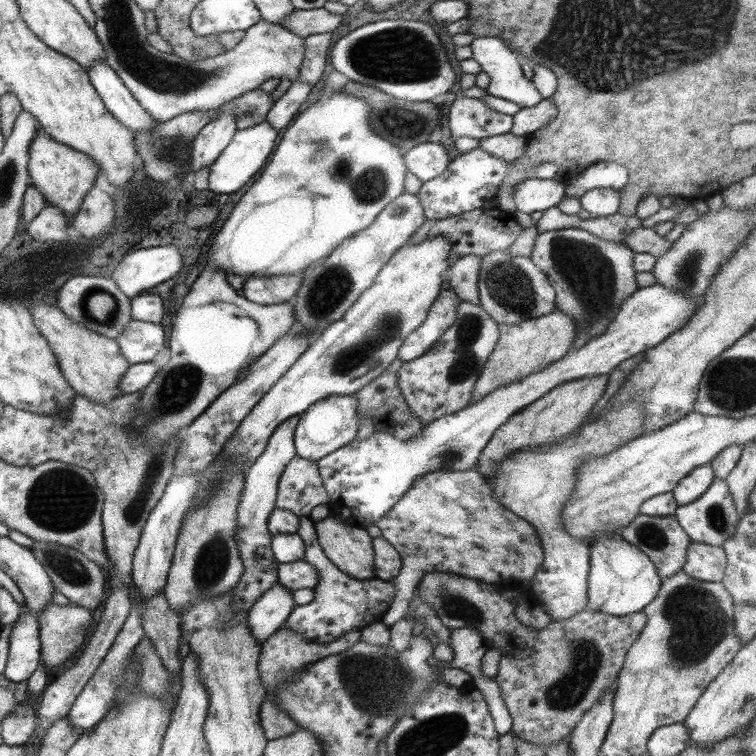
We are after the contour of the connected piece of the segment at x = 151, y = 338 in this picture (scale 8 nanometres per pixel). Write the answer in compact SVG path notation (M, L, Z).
M131 319L116 338L127 364L147 363L163 348L165 334L159 323Z

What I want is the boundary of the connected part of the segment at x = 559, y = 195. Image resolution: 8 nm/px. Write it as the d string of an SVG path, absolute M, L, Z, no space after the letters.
M526 178L513 191L515 209L526 214L555 207L564 196L562 180Z

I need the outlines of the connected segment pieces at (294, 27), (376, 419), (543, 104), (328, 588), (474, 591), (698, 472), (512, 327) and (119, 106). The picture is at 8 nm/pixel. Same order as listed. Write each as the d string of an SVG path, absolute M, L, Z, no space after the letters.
M323 7L294 10L281 21L281 27L304 39L312 34L331 33L339 26L342 16L335 16Z
M398 359L393 360L385 371L370 380L369 383L365 383L365 386L358 388L352 394L356 398L356 414L359 417L365 416L367 420L371 419L374 432L386 432L395 440L407 440L412 437L412 434L420 432L424 427L424 424L411 414L397 386L397 371L401 368L401 364Z
M551 97L541 99L531 108L520 108L512 116L511 134L525 136L540 127L548 125L557 114L556 106Z
M323 504L313 508L307 517L298 517L296 533L305 546L302 559L316 568L319 580L318 585L313 588L313 600L301 606L294 605L294 609L283 624L283 627L297 631L297 634L300 634L304 640L307 639L314 643L331 642L334 638L339 638L346 632L353 629L359 631L364 626L379 621L382 612L385 612L394 597L394 590L390 581L374 578L360 582L343 574L328 561L317 542L312 522L317 522L317 520L321 520L330 514L330 504Z
M425 571L418 580L414 595L426 602L447 628L472 628L484 638L487 647L500 649L500 661L494 676L501 691L503 704L510 715L510 732L531 745L553 745L570 737L573 728L586 711L593 708L606 688L614 688L626 650L638 637L646 623L643 611L616 617L587 608L571 618L550 622L540 630L523 626L514 615L509 601L490 584L448 571Z
M710 462L696 466L680 479L673 487L673 490L670 490L673 500L678 505L684 505L685 503L697 500L701 494L705 493L713 479L714 470Z
M556 308L549 314L524 320L519 324L498 324L498 329L499 338L489 359L475 379L468 404L477 402L500 386L510 384L513 380L526 378L545 366L557 362L561 357L565 357L574 339L573 321Z
M103 59L93 61L86 73L104 107L121 124L133 133L152 129L155 120L139 106L117 73Z

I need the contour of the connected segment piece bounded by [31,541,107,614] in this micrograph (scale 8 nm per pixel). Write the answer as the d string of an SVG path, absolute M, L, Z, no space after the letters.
M34 541L31 552L51 579L56 593L62 594L69 603L97 613L107 597L107 578L102 570L82 554L59 546L54 542Z

